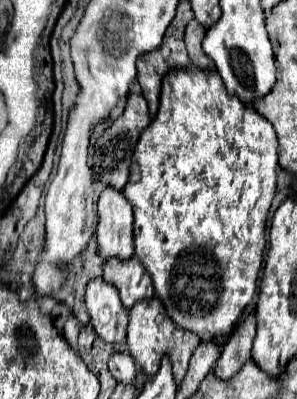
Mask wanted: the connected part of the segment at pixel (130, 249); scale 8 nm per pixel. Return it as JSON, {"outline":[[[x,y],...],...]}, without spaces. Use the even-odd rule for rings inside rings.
{"outline":[[[104,187],[96,209],[98,223],[94,237],[98,245],[98,255],[102,259],[108,257],[130,259],[134,255],[132,205],[124,199],[122,191]]]}

